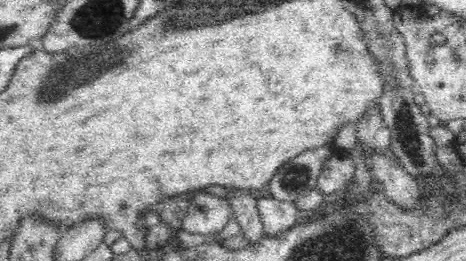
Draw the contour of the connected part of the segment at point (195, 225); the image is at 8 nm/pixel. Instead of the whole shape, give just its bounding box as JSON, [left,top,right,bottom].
[182,189,233,236]

